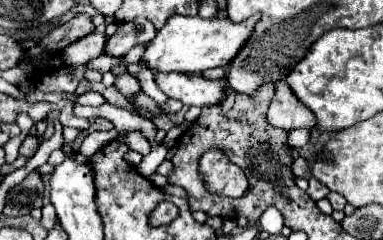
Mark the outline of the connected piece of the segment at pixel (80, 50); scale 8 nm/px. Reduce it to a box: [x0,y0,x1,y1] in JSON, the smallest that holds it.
[63,33,107,67]

